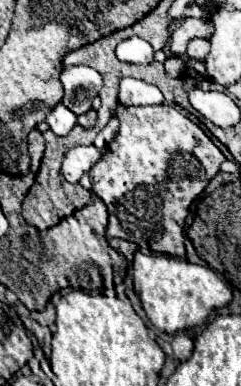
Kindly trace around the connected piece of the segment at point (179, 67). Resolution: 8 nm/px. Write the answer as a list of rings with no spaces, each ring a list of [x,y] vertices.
[[[169,56],[169,58],[165,60],[165,72],[167,72],[171,78],[179,78],[179,76],[183,76],[183,72],[185,72],[185,62],[181,62],[181,58],[177,58],[177,56]]]

